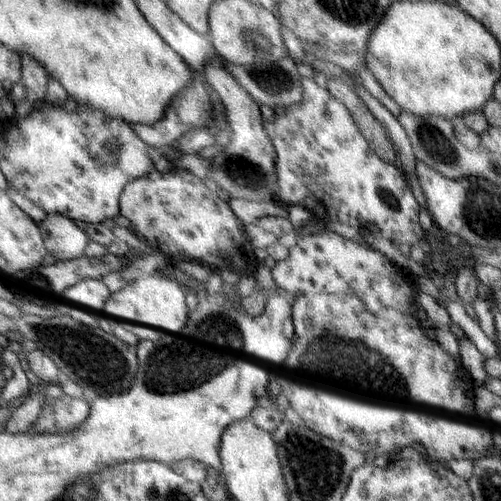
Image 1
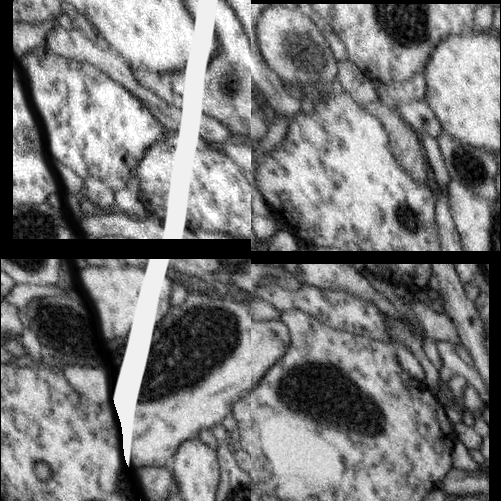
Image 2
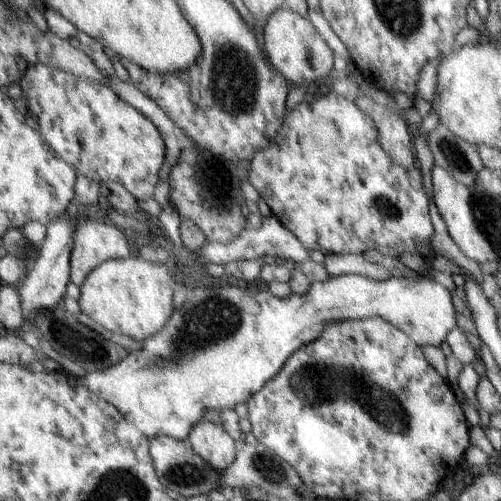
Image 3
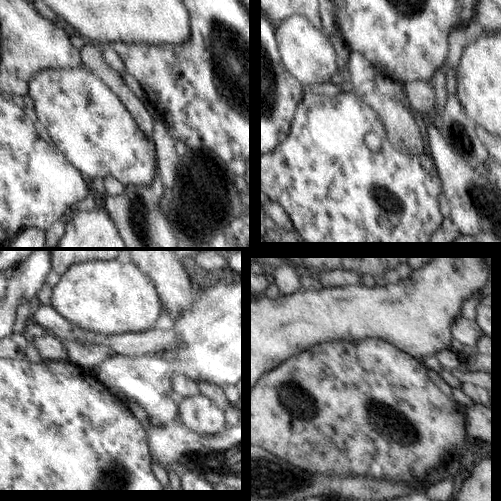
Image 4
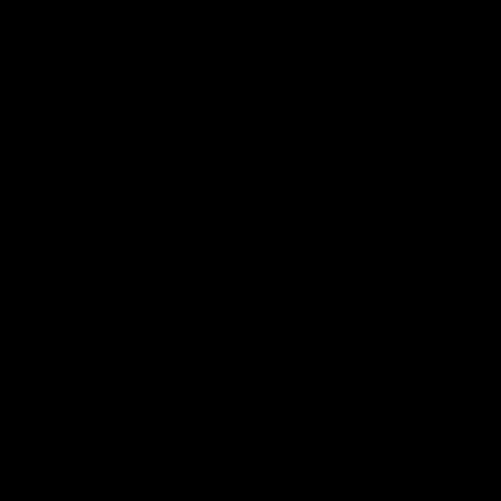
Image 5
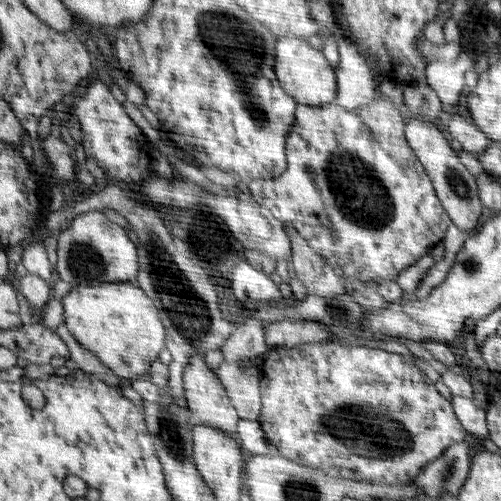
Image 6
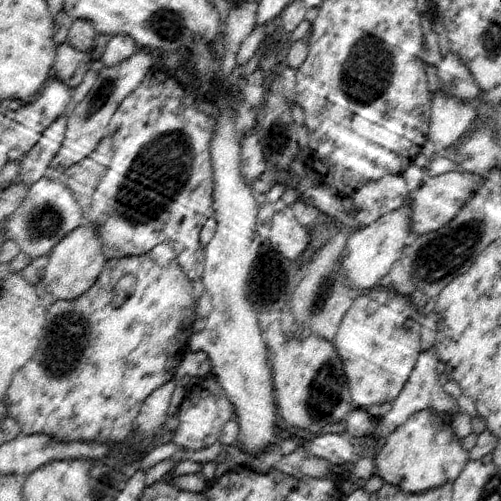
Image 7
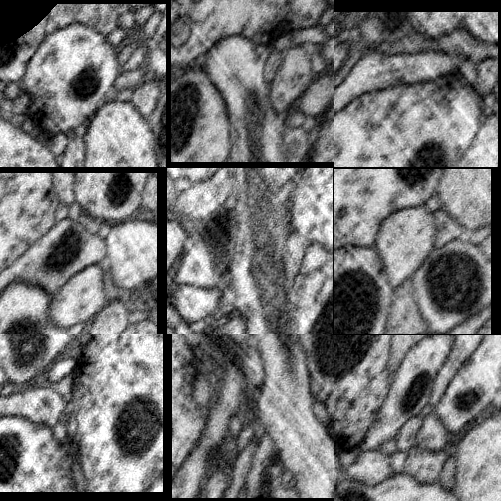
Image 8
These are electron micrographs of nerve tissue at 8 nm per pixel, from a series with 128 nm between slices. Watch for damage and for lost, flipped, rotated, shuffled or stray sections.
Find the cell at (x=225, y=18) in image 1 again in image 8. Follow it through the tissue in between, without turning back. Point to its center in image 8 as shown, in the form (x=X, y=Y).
(x=405, y=240)

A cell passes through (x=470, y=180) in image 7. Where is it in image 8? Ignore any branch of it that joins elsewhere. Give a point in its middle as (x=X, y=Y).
(x=84, y=295)

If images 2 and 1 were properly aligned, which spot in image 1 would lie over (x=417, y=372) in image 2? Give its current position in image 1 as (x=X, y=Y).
(x=439, y=329)

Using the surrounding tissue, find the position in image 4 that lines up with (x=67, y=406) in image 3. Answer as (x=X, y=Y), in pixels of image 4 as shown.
(x=54, y=394)

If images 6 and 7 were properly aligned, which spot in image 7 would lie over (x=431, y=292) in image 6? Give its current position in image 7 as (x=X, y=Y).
(x=217, y=68)

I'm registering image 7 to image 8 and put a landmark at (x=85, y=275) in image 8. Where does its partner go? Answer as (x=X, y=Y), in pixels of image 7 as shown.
(x=410, y=233)

